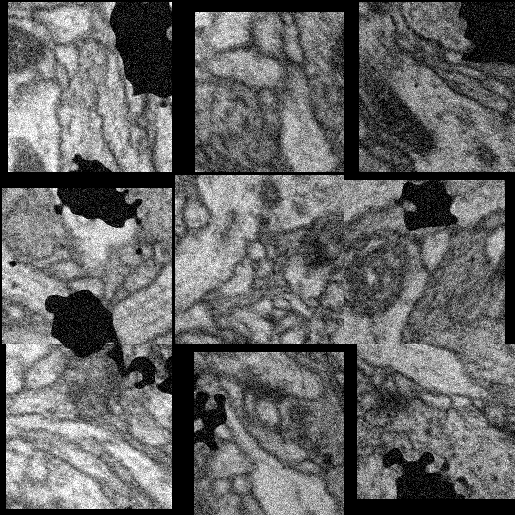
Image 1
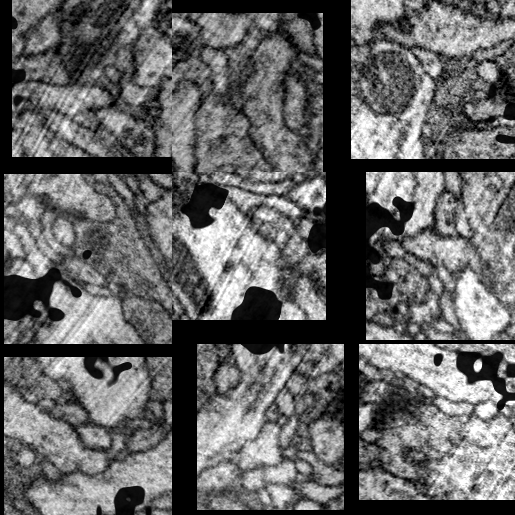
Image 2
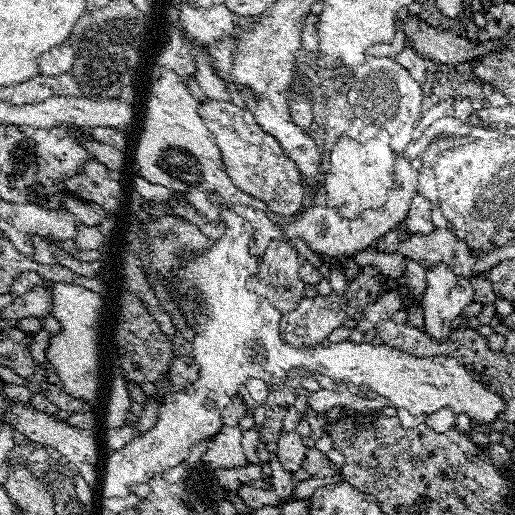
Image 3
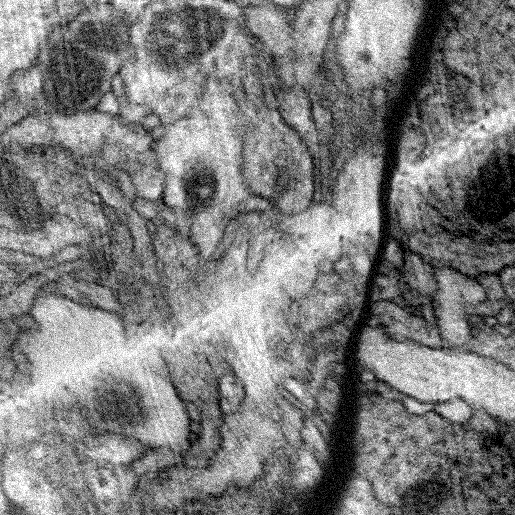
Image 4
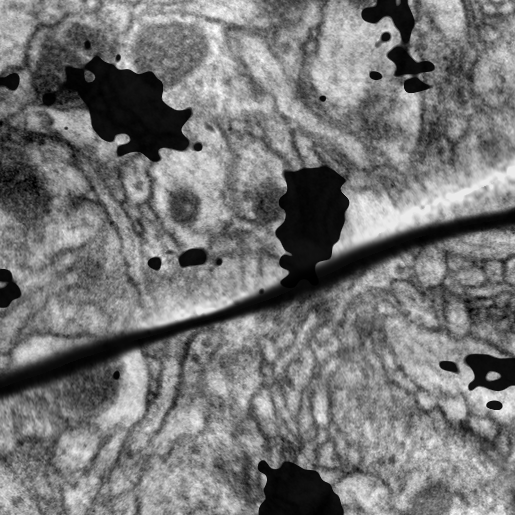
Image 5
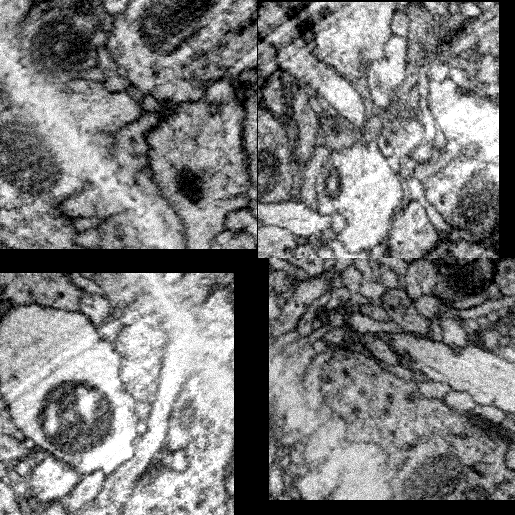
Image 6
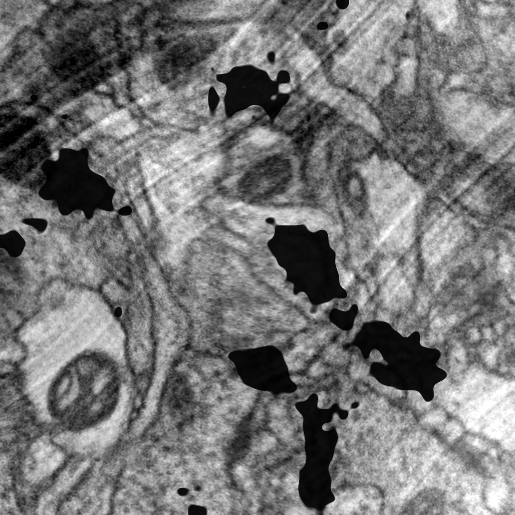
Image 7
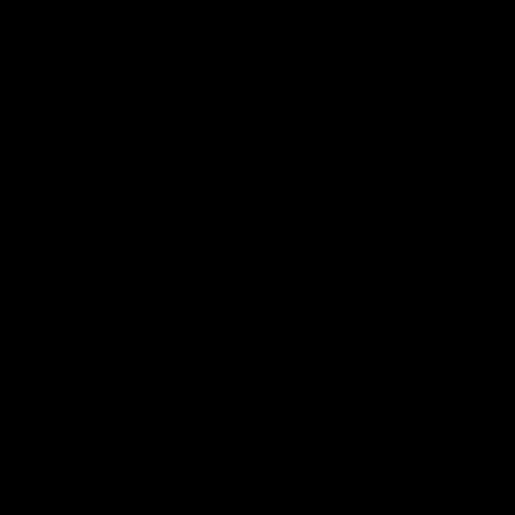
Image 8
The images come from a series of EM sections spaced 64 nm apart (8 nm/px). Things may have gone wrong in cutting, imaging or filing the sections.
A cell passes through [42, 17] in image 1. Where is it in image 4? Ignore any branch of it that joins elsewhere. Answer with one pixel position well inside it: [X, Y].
[267, 21]

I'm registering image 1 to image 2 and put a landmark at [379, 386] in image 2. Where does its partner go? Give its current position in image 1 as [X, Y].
[375, 379]

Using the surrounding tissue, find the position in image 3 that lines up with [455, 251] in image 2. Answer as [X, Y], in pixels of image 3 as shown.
[427, 242]

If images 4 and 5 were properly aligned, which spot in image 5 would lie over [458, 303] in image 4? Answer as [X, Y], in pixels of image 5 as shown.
[462, 286]

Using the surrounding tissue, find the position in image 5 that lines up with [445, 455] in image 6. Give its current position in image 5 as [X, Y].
[436, 482]

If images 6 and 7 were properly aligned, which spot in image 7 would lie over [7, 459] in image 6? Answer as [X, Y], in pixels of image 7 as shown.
[8, 430]

